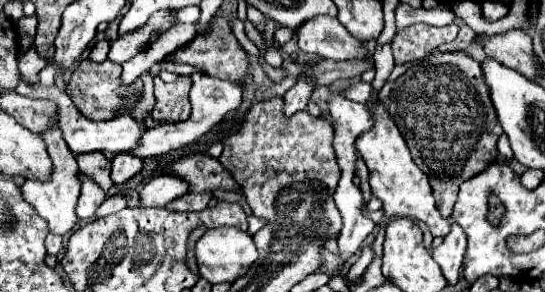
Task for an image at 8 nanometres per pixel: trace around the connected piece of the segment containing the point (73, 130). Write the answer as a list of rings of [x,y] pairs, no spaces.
[[[22,80],[18,85],[18,93],[33,99],[49,99],[57,103],[59,107],[59,117],[61,117],[61,131],[63,139],[67,141],[69,149],[75,155],[81,153],[89,153],[89,151],[101,151],[101,153],[125,153],[125,151],[133,151],[139,145],[141,135],[145,133],[145,129],[129,115],[121,115],[117,119],[111,121],[89,121],[87,117],[81,117],[81,113],[77,113],[70,97],[65,91],[59,87],[52,85],[50,87],[33,87]]]

